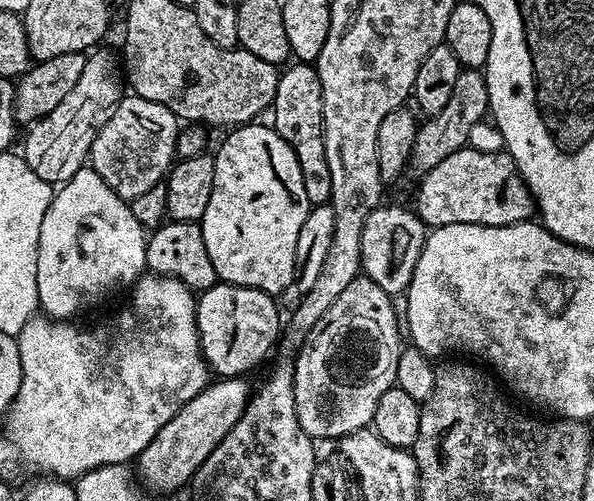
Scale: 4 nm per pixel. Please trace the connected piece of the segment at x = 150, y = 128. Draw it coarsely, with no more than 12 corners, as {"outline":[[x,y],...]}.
{"outline":[[123,96],[89,168],[127,203],[167,180],[178,118]]}

